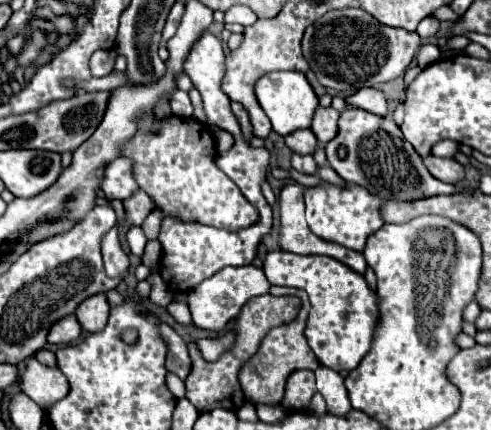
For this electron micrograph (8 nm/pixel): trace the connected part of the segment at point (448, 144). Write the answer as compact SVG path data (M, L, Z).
M440 141L434 145L434 155L438 157L454 157L458 153L458 147L454 141Z

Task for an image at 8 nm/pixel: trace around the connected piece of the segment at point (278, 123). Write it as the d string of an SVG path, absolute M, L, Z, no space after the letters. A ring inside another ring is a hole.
M276 71L264 75L256 83L256 97L262 109L266 111L266 115L270 117L272 129L280 135L290 135L300 129L310 129L314 111L318 107L318 95L314 93L312 85L304 77L304 73L296 73L296 71Z

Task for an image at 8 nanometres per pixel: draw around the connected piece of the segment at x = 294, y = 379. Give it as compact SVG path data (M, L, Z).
M294 371L288 377L286 383L286 395L284 395L284 407L288 411L302 411L308 409L312 397L316 393L316 381L314 371Z

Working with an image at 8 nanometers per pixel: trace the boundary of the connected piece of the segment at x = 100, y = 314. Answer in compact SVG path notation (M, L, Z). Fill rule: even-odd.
M106 295L90 297L88 301L80 303L80 309L76 309L76 319L88 333L102 331L108 323L108 317L110 317L110 305L106 301Z

